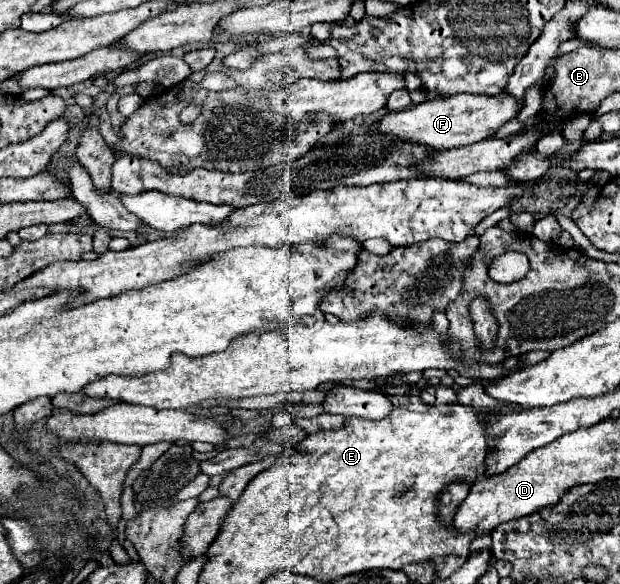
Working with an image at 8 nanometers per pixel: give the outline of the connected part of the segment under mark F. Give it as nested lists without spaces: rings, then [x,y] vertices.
[[[500,92],[496,96],[454,94],[448,98],[426,100],[410,110],[390,112],[376,124],[376,130],[404,138],[404,140],[420,142],[420,144],[436,148],[436,150],[450,150],[450,148],[470,146],[470,144],[476,144],[476,142],[482,142],[482,140],[494,136],[498,132],[498,128],[502,124],[506,124],[508,120],[516,118],[520,114],[520,110],[522,110],[522,102],[506,92]]]

